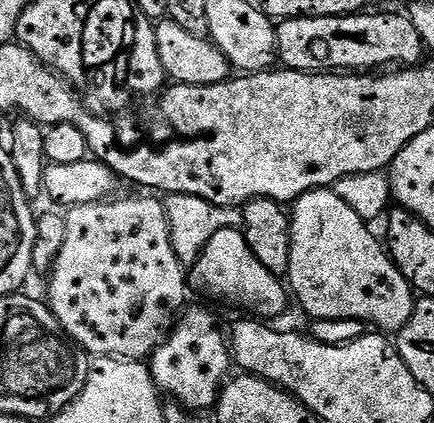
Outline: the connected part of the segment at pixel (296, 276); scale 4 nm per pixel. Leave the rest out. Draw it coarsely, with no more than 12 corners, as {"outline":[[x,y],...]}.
{"outline":[[332,188],[292,202],[287,285],[313,321],[397,335],[415,290]]}

